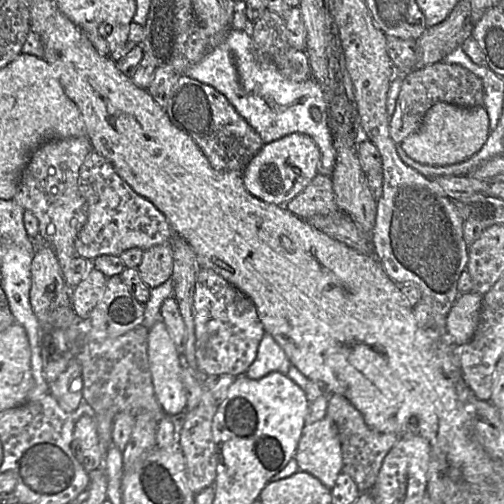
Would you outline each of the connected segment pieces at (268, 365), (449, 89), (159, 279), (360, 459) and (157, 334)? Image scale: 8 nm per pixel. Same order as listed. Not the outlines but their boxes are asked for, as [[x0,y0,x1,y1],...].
[[245,330,291,380],[389,61,483,144],[137,240,173,288],[326,393,399,493],[148,322,186,416]]

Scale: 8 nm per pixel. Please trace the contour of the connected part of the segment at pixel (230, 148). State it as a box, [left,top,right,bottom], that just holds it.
[165,75,264,174]

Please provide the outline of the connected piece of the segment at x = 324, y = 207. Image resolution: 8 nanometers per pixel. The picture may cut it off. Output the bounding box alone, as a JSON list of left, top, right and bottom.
[285,172,338,219]

